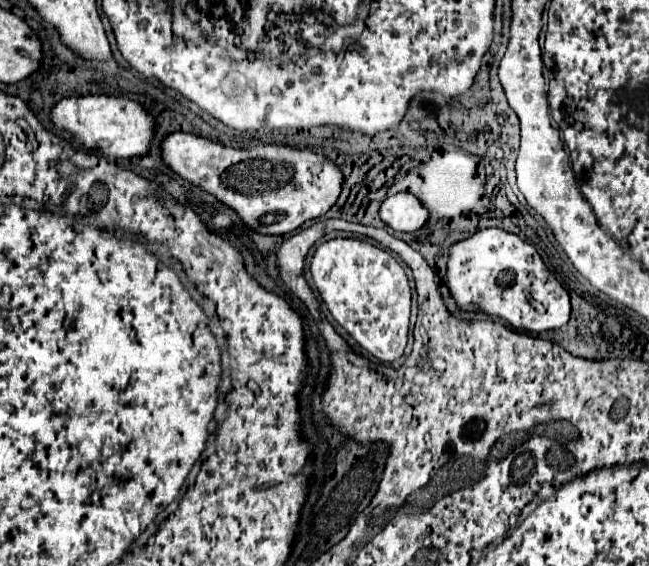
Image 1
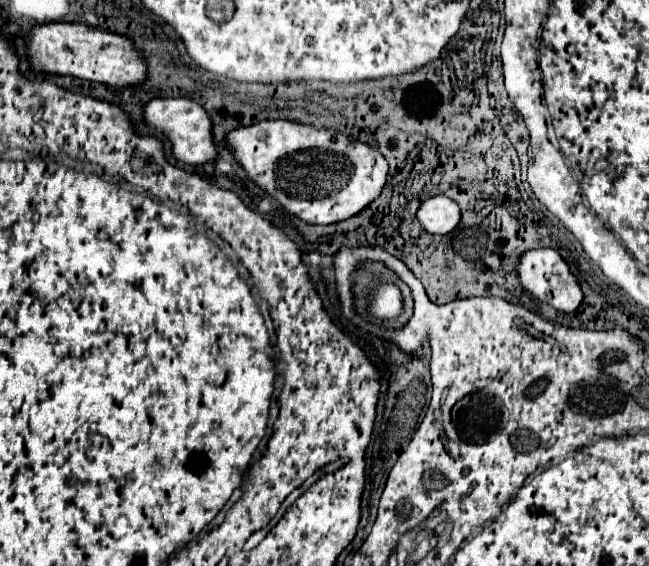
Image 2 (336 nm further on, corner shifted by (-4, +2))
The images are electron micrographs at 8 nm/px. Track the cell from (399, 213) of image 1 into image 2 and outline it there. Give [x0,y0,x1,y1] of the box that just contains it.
[417,195,461,235]

